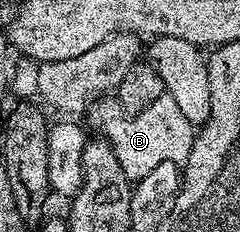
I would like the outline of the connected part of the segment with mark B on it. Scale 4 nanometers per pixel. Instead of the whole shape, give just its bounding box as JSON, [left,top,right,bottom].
[85,95,196,183]

